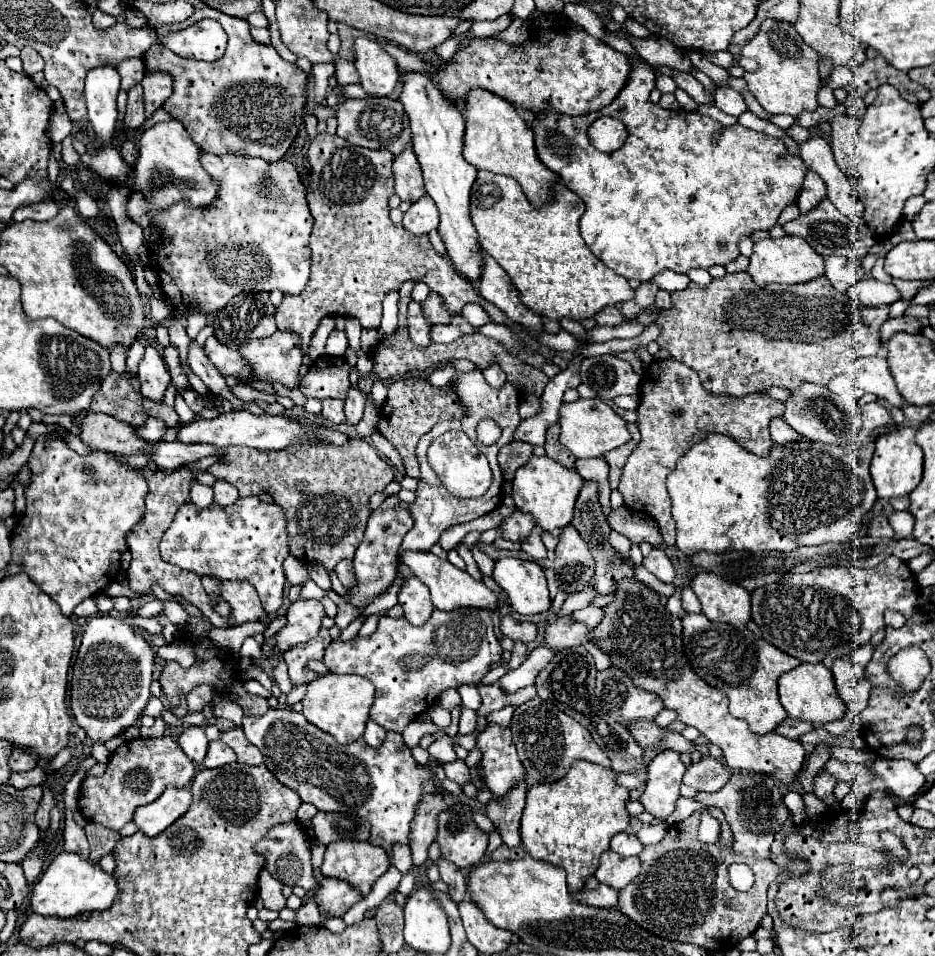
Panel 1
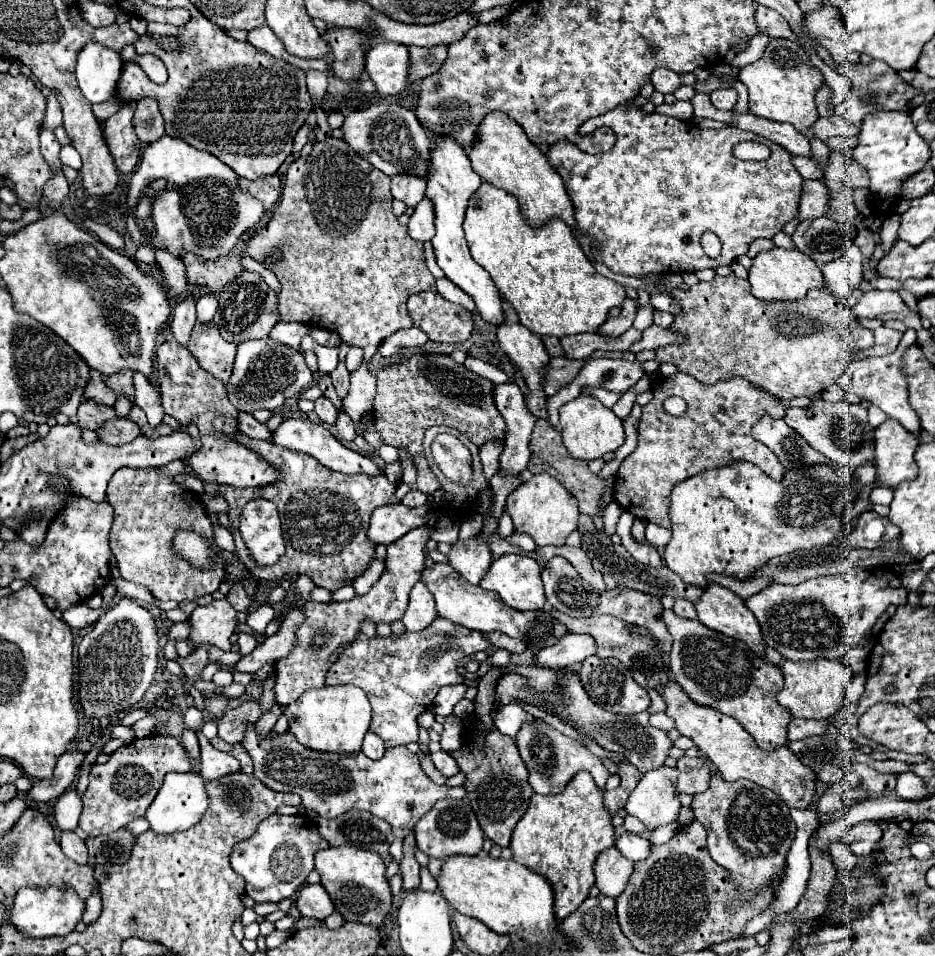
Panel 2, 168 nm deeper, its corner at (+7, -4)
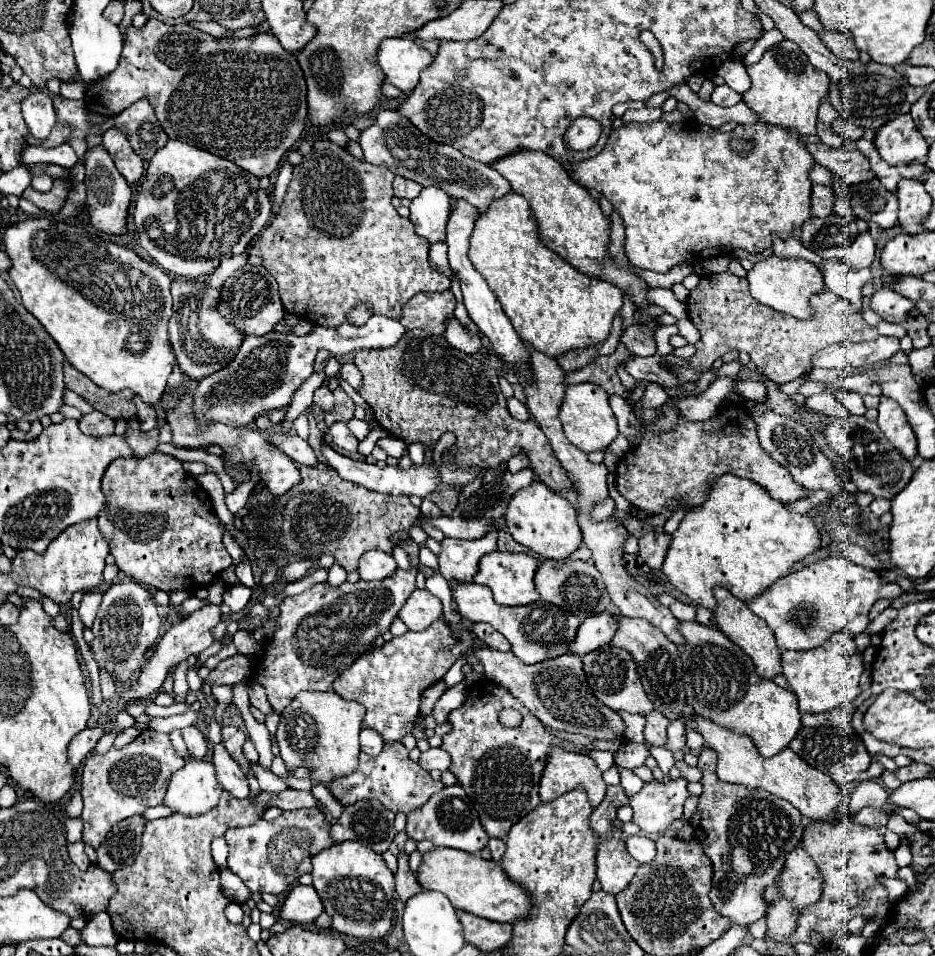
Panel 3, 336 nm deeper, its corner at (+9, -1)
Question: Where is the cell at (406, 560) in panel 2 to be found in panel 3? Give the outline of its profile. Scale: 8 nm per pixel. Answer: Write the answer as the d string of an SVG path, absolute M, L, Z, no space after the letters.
M411 539L401 547L409 553L411 569L401 571L385 581L357 581L329 587L315 583L305 593L281 601L277 629L265 643L263 655L255 661L255 679L265 687L271 707L281 713L301 691L331 691L333 681L353 665L353 661L371 649L371 641L383 635L409 595L415 591L419 547Z

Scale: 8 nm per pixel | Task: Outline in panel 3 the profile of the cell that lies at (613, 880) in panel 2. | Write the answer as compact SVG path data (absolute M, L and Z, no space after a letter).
M605 839L597 847L597 879L603 885L603 891L617 895L621 893L633 875L637 873L639 863L627 853L623 839Z

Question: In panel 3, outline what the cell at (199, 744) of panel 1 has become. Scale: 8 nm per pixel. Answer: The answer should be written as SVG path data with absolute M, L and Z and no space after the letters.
M187 727L187 729L181 729L181 735L185 739L185 745L191 753L193 759L205 759L207 753L209 753L209 745L207 745L207 739L205 735L201 733L199 727Z

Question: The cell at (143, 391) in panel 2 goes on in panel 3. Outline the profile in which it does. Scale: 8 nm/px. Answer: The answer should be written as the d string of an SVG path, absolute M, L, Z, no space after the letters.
M135 397L135 405L137 405L137 419L139 419L139 425L141 425L141 431L151 431L157 427L157 413L155 413L155 407L151 405L145 405L141 401L141 397Z

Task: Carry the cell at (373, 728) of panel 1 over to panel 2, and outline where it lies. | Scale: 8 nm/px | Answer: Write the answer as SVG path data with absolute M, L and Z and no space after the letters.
M367 732L365 734L365 740L363 740L363 750L361 750L367 758L381 758L383 752L385 752L385 746L383 746L383 740L373 734L373 732Z

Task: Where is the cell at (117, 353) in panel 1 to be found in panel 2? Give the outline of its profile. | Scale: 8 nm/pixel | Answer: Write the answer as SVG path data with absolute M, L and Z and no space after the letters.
M91 370L91 378L89 378L89 384L85 388L85 398L93 398L93 400L99 400L101 404L115 404L115 392L109 390L109 386L103 382L107 376L101 374L101 372L95 372Z

